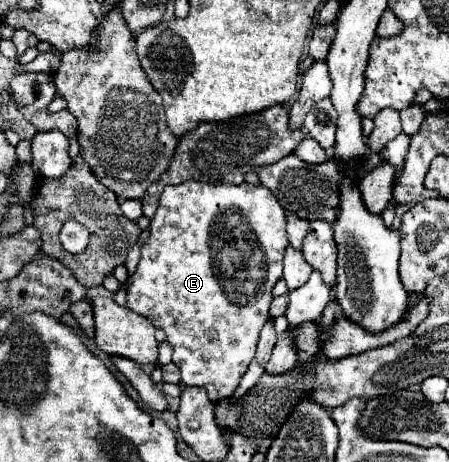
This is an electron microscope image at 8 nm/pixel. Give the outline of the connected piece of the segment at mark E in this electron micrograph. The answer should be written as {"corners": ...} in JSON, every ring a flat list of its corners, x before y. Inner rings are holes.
{"corners":[[185,181,181,185,175,187,167,187,161,193,159,199,159,207,155,217,151,219,149,225,149,239,147,243,143,243,141,247,141,259,139,265,135,269,135,273,129,277,127,283,127,307,149,319,153,323,155,329,161,329,165,333,165,341,171,343,173,347,173,363,179,367,181,371,181,383,183,385,197,385,197,387,205,387,209,399,215,403,221,397,231,397,235,393,235,389,239,387,241,377,245,375,251,359,255,357,255,349,257,349,257,341,259,341,259,333,265,325,265,321,269,319,269,305,273,301,271,289,273,285,281,279,283,275,283,253,289,247,287,241,287,217,283,207,279,205,279,201,273,197,273,193,269,193,269,189,265,189,265,185,249,185,249,183,241,183,241,185,231,185,231,183,207,183,207,181]]}

